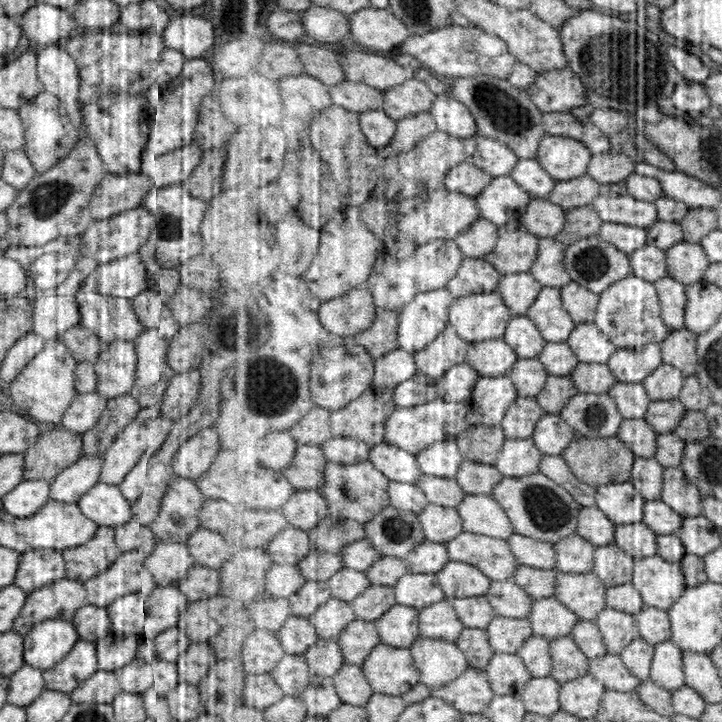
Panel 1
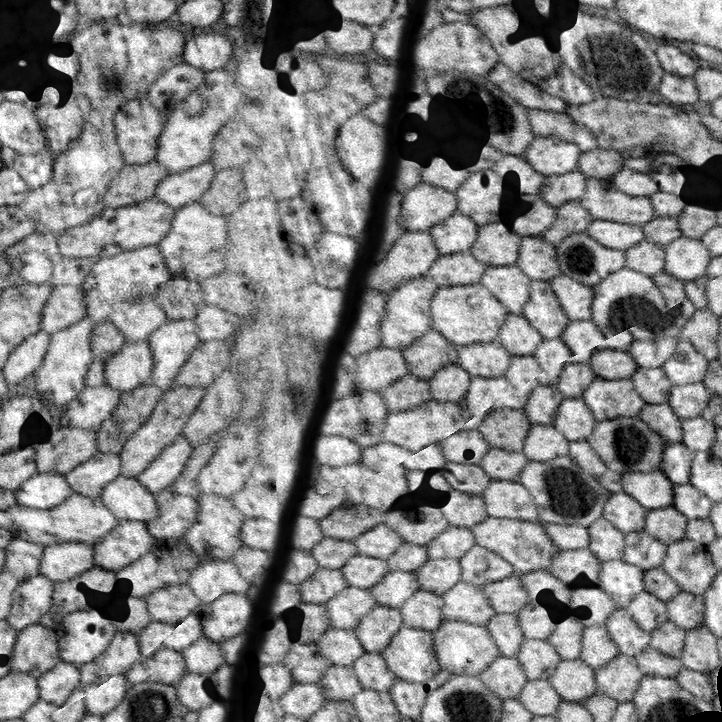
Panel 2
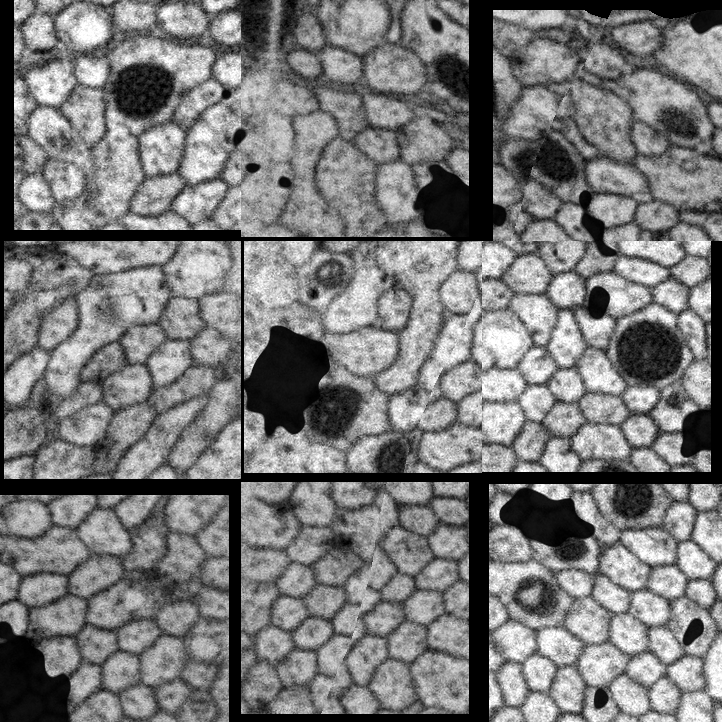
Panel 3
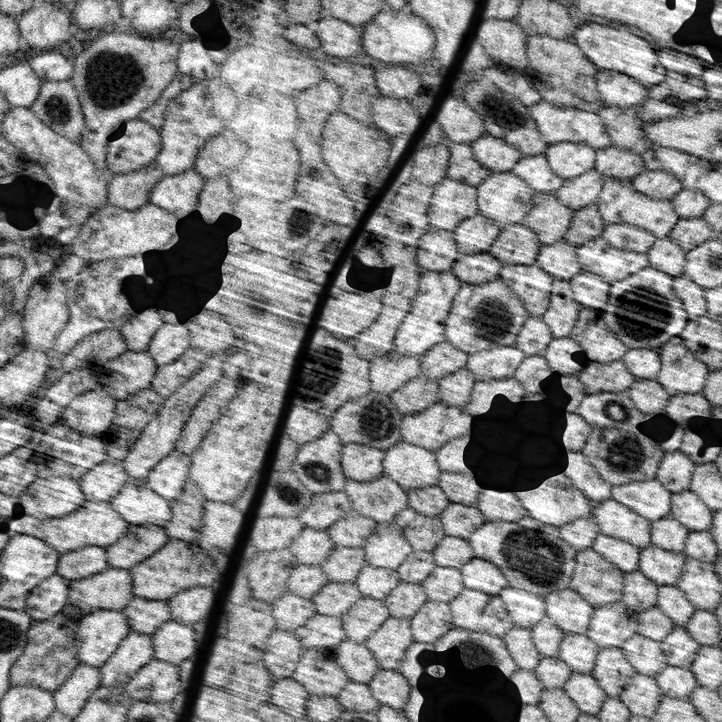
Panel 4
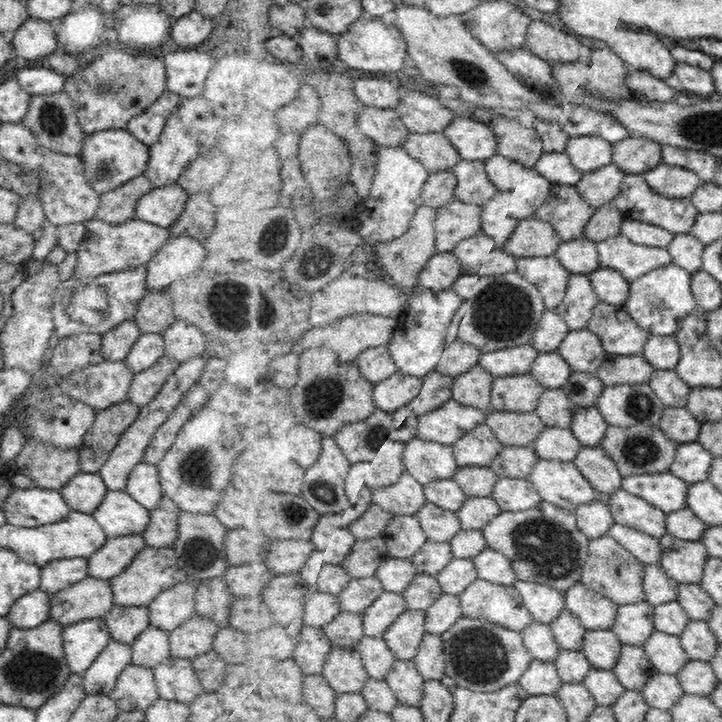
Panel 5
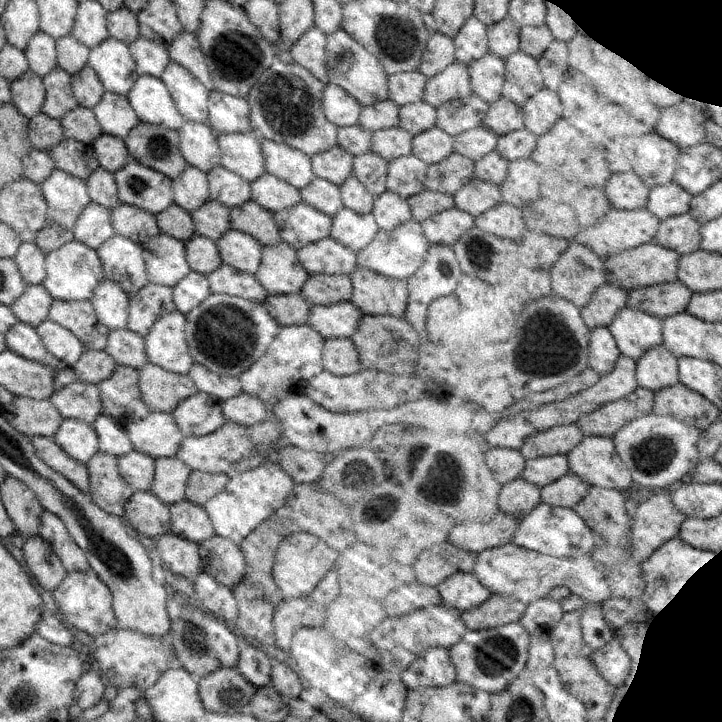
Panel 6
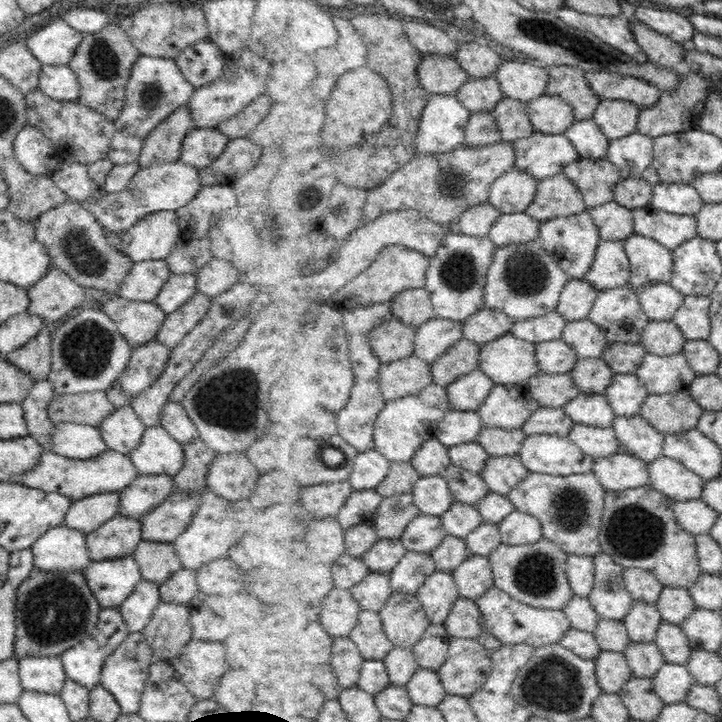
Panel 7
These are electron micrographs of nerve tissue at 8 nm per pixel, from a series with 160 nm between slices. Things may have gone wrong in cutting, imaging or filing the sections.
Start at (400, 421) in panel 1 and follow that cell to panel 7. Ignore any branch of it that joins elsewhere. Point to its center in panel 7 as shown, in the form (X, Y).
(469, 393)

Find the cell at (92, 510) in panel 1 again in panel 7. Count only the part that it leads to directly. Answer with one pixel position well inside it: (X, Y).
(159, 455)

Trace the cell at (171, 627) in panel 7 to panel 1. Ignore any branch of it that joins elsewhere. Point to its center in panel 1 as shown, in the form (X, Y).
(102, 687)

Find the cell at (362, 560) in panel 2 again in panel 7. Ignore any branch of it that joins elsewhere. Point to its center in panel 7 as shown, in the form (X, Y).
(427, 533)

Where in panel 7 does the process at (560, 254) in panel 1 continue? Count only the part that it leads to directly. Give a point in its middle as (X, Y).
(616, 221)

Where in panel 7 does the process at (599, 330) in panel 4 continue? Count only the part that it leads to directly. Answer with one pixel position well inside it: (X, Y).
(661, 302)

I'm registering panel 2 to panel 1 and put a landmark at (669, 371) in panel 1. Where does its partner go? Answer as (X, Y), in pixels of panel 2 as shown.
(691, 351)

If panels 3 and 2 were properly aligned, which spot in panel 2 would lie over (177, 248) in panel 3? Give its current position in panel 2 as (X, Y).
(168, 232)

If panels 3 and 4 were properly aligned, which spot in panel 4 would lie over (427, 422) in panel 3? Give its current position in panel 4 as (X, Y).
(410, 399)

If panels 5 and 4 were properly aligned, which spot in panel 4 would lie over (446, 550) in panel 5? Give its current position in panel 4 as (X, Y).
(434, 560)

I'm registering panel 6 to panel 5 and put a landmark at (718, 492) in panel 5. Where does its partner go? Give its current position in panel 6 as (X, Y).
(108, 78)

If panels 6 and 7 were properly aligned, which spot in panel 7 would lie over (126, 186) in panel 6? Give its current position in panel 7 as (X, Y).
(678, 365)

